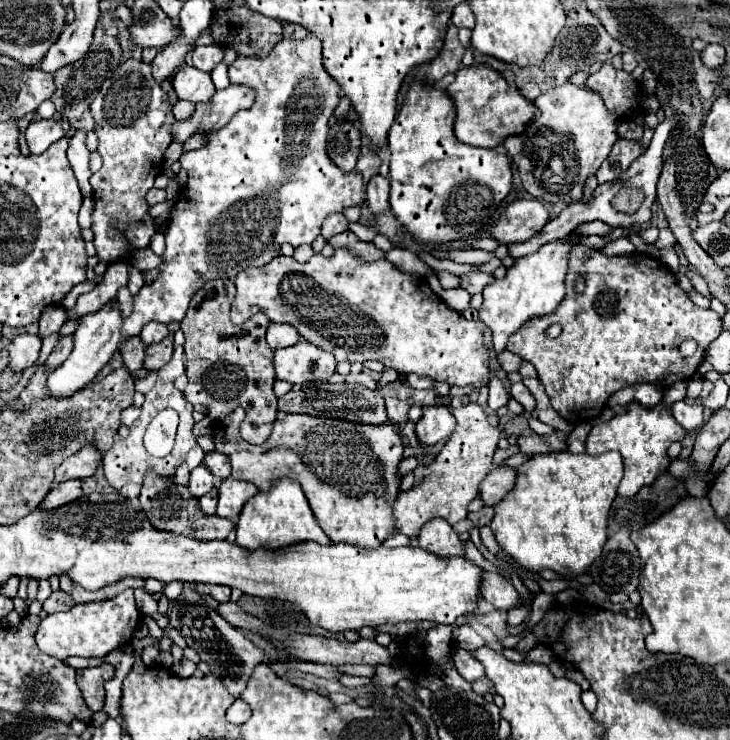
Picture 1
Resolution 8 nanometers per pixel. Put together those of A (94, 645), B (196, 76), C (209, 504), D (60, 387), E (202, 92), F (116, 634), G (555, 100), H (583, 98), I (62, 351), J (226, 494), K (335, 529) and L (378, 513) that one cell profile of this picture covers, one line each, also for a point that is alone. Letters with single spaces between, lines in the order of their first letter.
A F
B E
C
D
G H
I
J
K L

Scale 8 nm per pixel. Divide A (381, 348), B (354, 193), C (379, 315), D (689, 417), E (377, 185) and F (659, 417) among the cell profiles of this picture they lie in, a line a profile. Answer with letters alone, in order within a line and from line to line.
A C
B
D
E
F

